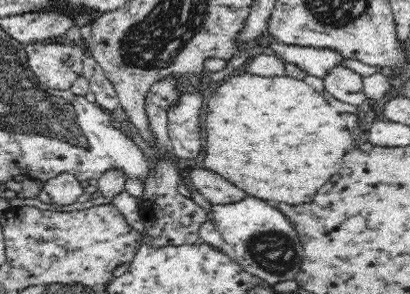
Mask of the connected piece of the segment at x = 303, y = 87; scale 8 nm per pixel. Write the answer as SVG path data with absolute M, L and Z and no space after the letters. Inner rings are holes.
M235 73L215 89L206 113L206 155L202 167L216 171L248 195L276 203L308 203L316 191L340 169L344 155L354 145L342 115L304 80L289 76L260 76Z

